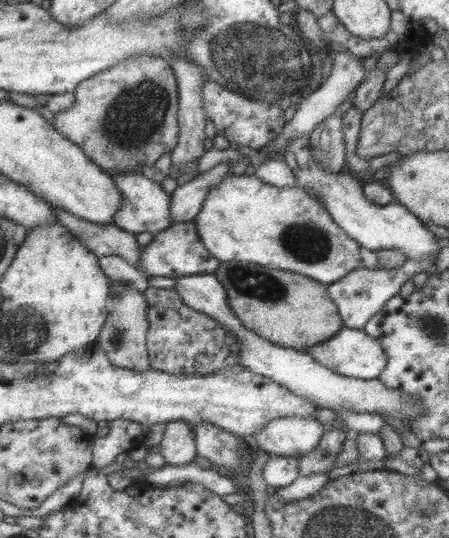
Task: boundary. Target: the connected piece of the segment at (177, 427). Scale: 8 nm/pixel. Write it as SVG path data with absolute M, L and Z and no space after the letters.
M183 420L167 421L159 442L159 453L169 465L180 466L193 461L197 454L190 424Z

